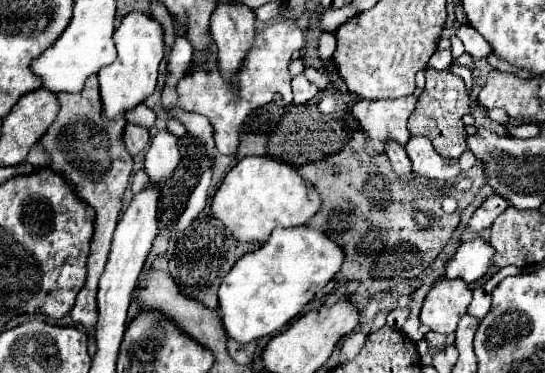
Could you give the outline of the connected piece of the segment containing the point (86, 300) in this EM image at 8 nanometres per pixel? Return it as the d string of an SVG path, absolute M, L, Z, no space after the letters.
M92 75L86 81L80 93L60 93L58 101L60 101L60 113L52 123L52 127L46 131L46 135L40 139L40 143L52 157L52 169L68 177L74 183L80 197L96 209L96 231L88 255L86 285L78 293L78 299L70 311L72 319L82 323L86 331L94 335L96 319L98 319L98 307L96 307L98 279L106 267L112 233L116 229L122 211L122 195L124 189L128 187L128 179L132 173L132 157L126 153L122 143L122 133L126 125L124 117L104 119L102 115L96 75Z

